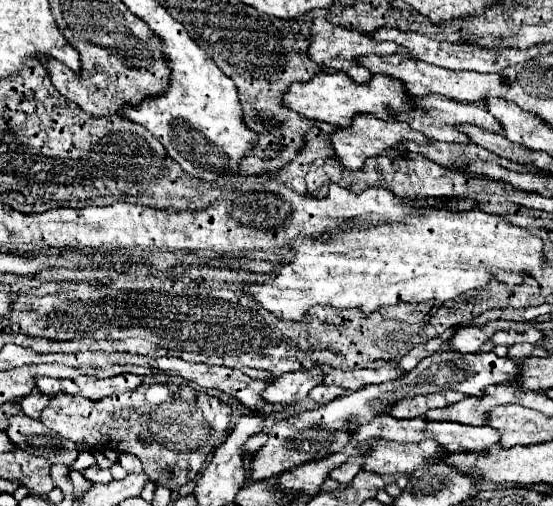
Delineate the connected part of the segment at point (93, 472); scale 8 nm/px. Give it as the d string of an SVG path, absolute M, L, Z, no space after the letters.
M89 467L83 471L85 479L89 479L91 483L111 483L113 477L111 477L111 471L109 469L101 469L101 467Z

